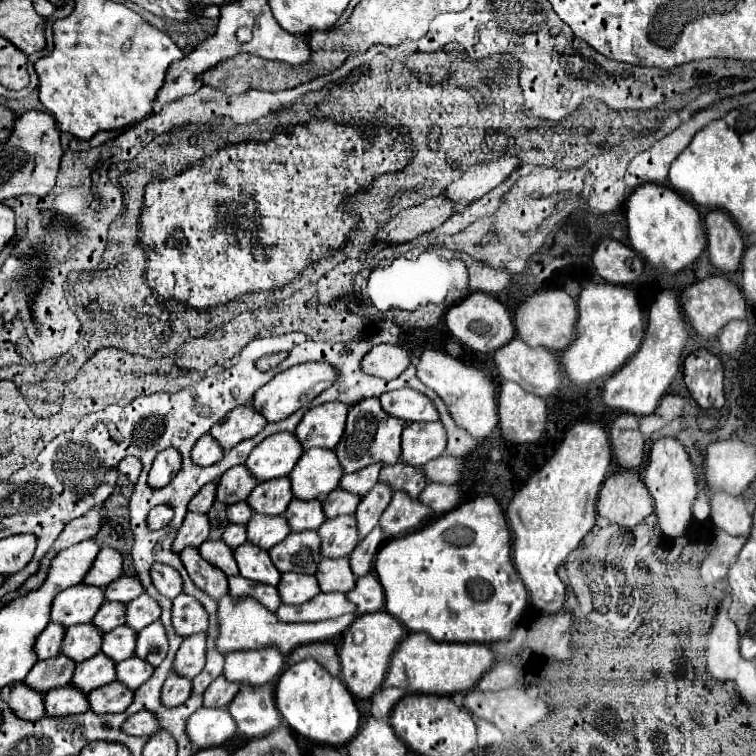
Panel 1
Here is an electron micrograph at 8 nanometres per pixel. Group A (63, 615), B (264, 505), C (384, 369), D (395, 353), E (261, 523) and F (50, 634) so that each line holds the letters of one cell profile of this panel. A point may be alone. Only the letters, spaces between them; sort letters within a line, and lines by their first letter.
A
B
C D
E
F

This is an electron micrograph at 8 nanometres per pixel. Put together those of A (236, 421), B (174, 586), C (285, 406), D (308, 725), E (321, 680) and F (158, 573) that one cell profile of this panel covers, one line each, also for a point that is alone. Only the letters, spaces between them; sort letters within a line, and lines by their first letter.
A
B F
C
D E

